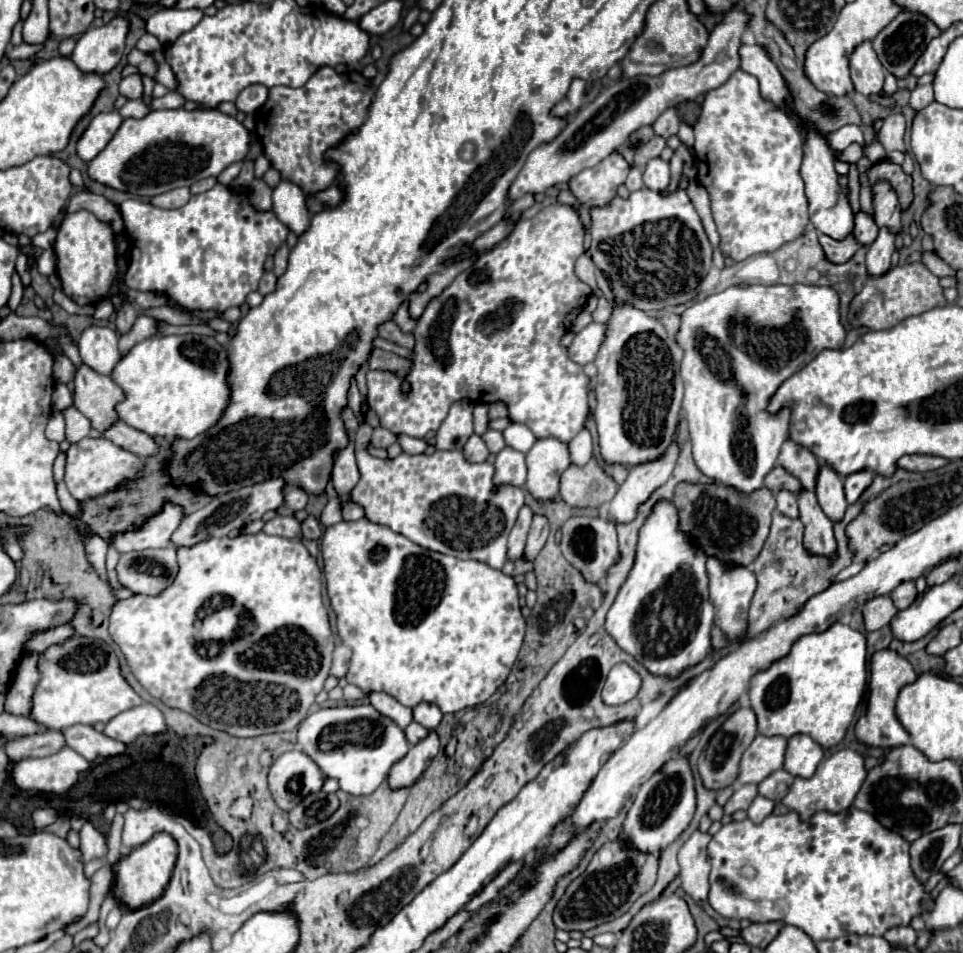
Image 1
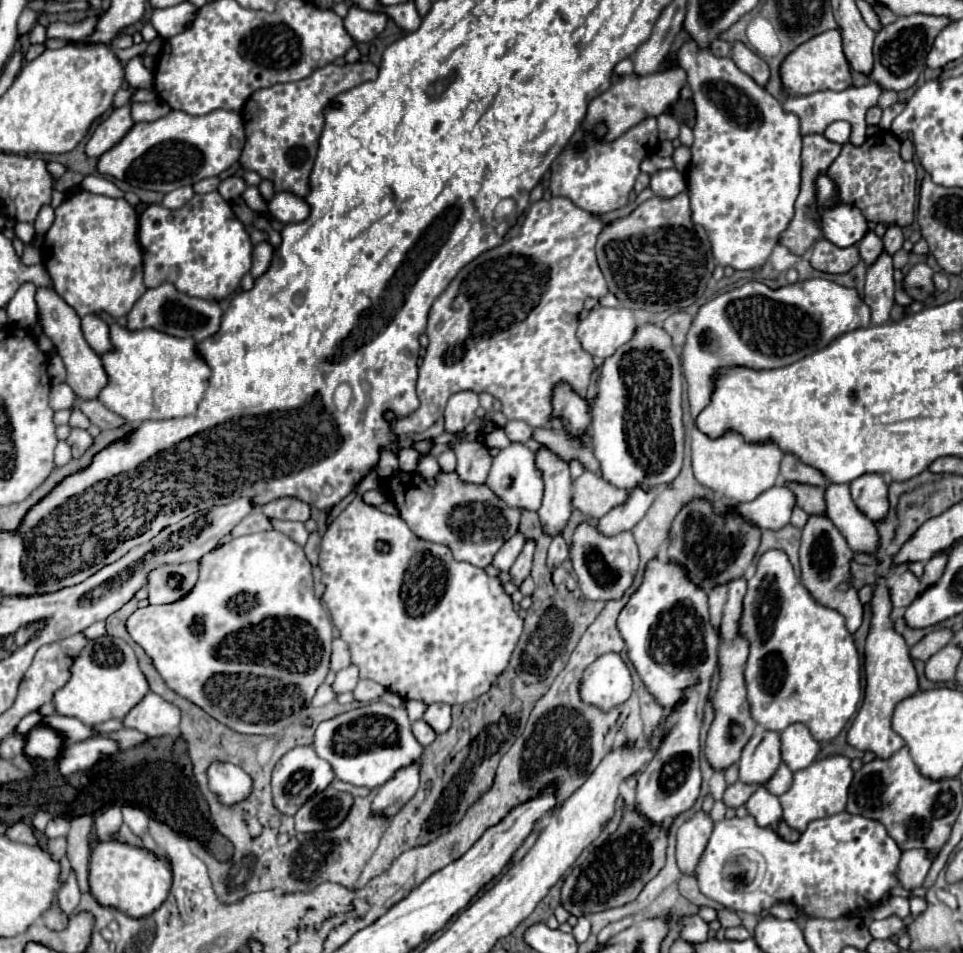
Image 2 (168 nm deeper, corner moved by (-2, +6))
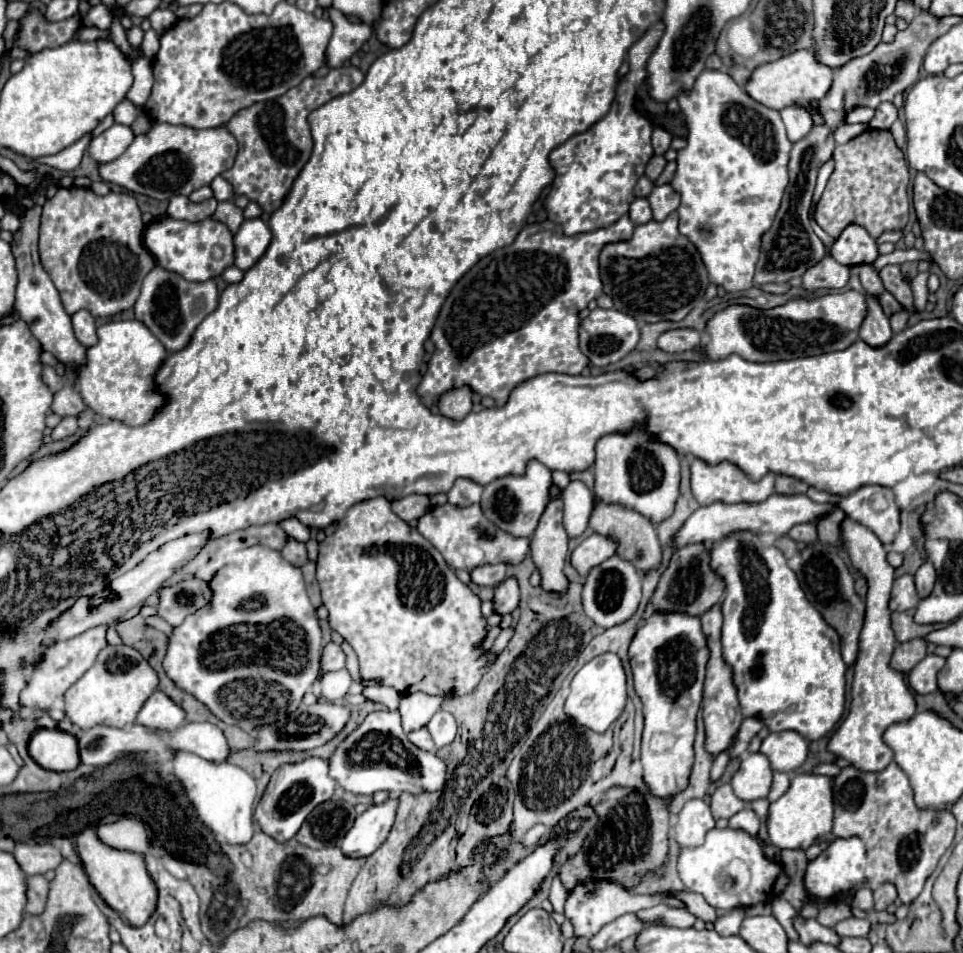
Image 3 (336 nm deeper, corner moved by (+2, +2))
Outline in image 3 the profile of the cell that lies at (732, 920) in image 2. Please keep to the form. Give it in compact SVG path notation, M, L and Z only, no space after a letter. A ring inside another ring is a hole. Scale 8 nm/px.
M680 892L680 894L674 894L676 898L680 898L688 912L692 912L696 918L702 918L704 922L716 922L718 920L718 914L716 910L700 896L700 894L694 894L694 892Z

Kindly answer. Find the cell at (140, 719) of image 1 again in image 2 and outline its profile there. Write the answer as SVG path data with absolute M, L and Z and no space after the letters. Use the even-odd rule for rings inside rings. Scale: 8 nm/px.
M148 692L146 698L138 706L134 706L130 714L126 714L124 726L140 730L150 738L176 734L180 726L180 710L178 706L166 702L162 696Z

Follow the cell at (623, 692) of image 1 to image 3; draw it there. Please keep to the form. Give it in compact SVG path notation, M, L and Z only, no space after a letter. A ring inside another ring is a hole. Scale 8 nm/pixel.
M608 652L596 656L576 672L570 684L570 694L566 698L564 710L580 726L586 726L594 732L604 732L620 716L624 706L626 706L626 674L620 664L620 658Z

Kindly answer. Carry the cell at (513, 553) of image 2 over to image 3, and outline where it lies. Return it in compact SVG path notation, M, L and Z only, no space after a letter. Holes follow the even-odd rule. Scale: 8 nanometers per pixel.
M498 562L498 564L486 564L486 566L478 566L474 568L472 574L472 582L480 584L480 586L496 586L506 578L506 562Z

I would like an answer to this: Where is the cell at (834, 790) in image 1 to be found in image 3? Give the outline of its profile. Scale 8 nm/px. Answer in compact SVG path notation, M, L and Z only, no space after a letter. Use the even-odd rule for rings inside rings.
M796 774L784 796L770 804L768 836L776 848L802 848L808 850L816 838L832 834L834 824L834 798L832 778L822 774Z

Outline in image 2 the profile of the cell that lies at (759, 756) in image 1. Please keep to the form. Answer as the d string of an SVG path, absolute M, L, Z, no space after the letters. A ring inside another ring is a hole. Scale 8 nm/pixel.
M758 730L744 746L740 758L740 780L744 784L766 784L774 776L780 762L778 732Z

